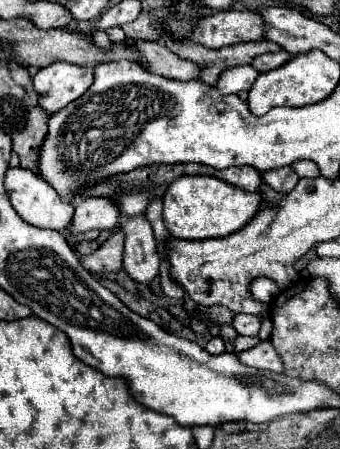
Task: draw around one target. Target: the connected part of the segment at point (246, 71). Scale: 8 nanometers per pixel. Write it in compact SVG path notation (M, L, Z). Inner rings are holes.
M231 66L221 72L215 90L219 90L221 94L237 94L241 90L251 90L257 76L259 72L251 66Z

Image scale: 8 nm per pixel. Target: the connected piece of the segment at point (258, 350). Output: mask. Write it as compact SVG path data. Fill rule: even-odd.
M259 342L255 348L241 352L239 358L247 366L253 366L253 368L259 368L259 370L271 370L271 372L277 372L277 374L281 374L285 370L281 356L271 346L271 342Z

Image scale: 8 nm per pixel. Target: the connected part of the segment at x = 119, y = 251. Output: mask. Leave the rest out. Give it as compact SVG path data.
M115 230L109 240L95 250L91 256L79 256L81 266L91 274L105 274L113 270L121 270L123 260L123 232Z

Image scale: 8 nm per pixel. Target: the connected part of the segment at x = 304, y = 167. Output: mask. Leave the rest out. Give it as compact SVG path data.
M299 160L299 162L293 162L291 168L293 168L293 172L295 172L299 178L315 178L315 176L319 176L317 164L311 162L311 160Z

